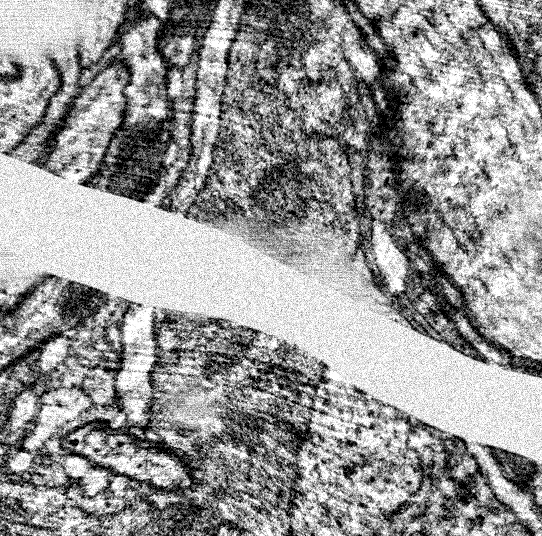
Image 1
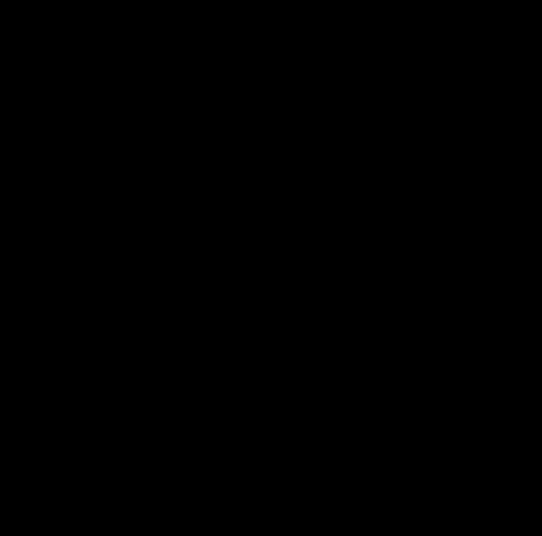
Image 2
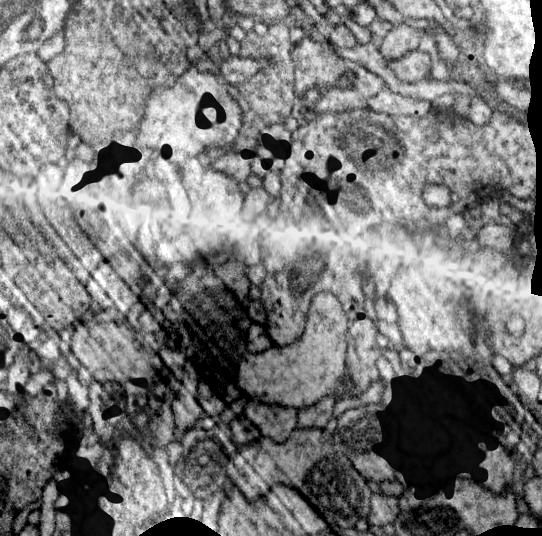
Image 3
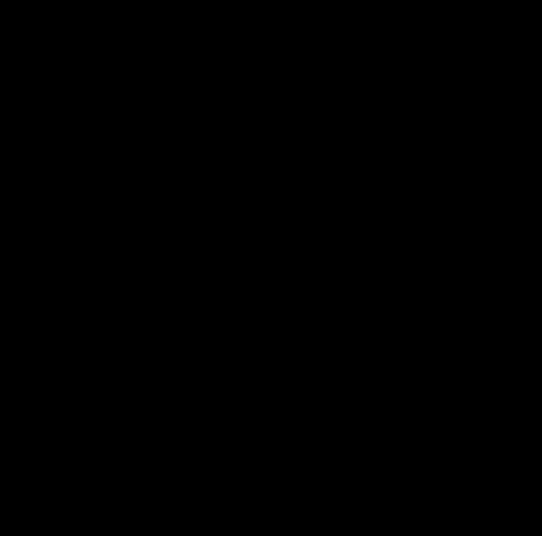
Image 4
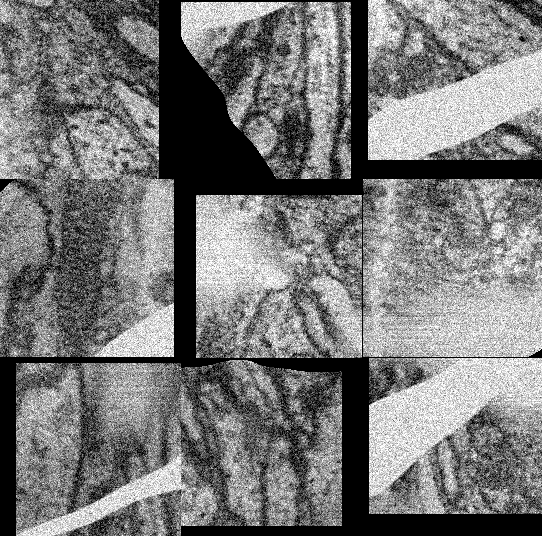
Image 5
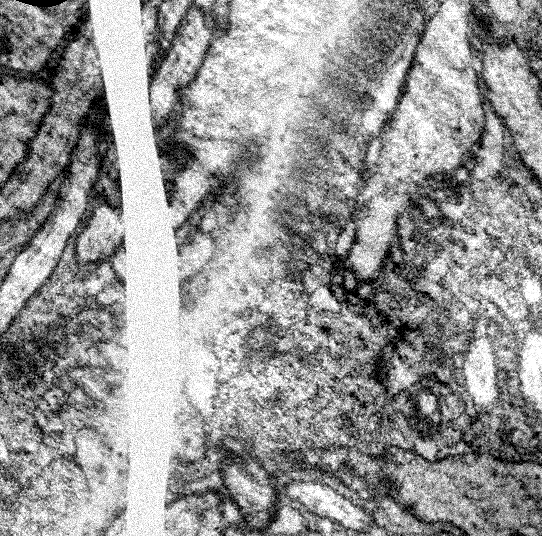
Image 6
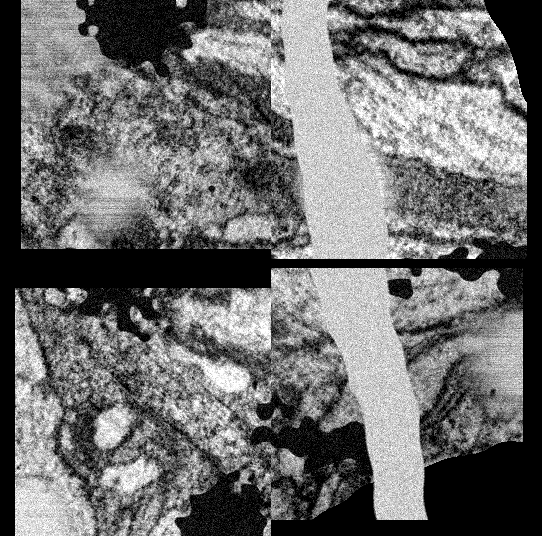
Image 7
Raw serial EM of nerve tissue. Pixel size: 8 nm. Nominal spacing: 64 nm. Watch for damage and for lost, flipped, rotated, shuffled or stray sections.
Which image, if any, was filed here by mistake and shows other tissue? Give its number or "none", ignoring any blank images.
3

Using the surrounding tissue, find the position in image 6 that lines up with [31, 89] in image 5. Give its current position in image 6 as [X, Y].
[387, 277]

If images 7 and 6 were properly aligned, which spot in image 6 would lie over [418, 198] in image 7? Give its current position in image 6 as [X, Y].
[351, 86]

